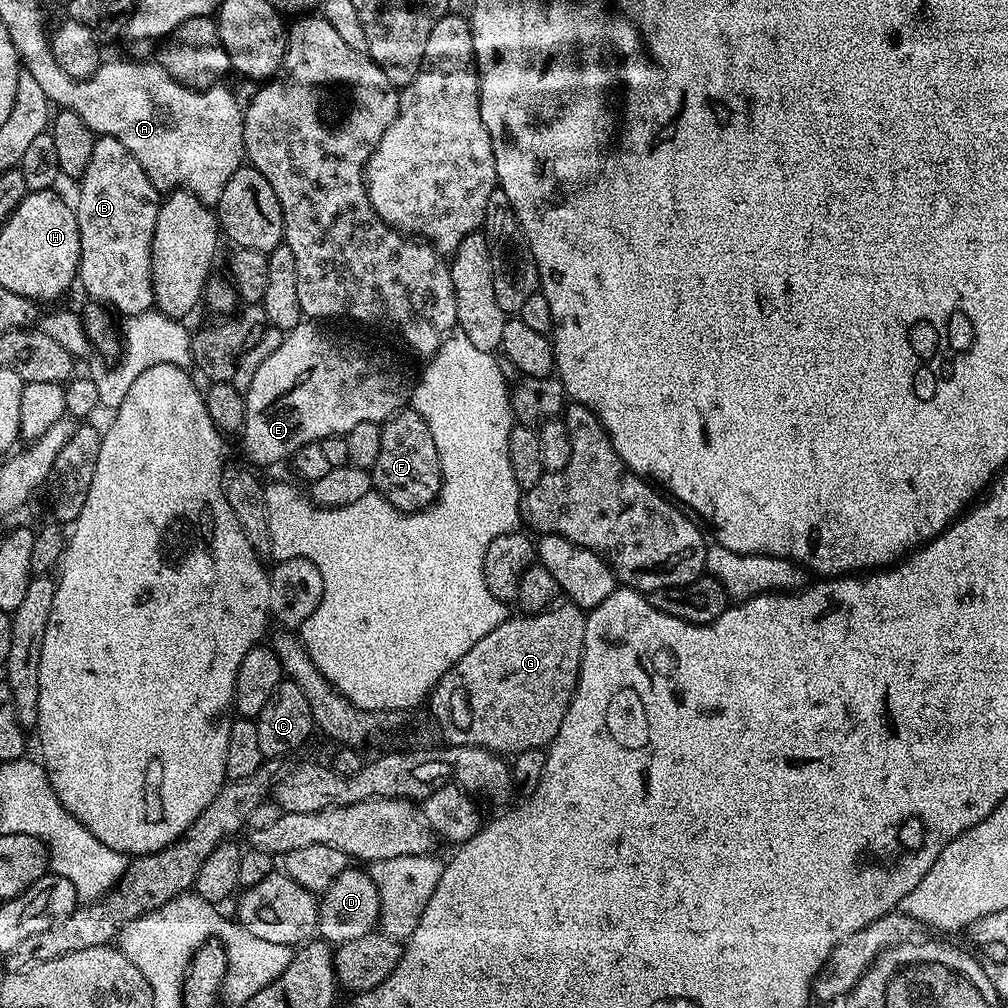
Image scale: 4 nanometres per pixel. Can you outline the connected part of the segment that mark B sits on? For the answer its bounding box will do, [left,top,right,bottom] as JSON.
[74,136,162,318]

